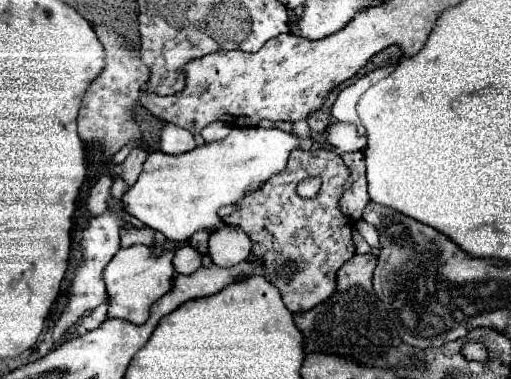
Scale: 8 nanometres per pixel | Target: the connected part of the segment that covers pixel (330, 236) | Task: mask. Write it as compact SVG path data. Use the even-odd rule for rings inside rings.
M329 149L295 151L291 155L291 161L287 163L287 169L283 173L279 173L279 177L271 177L271 181L267 181L267 185L259 187L255 193L247 193L247 197L241 197L239 211L223 219L229 225L241 227L251 237L253 253L267 267L265 279L281 291L287 309L293 313L305 313L305 311L317 307L319 303L327 301L327 297L331 297L331 293L335 293L337 271L343 267L343 263L347 263L355 255L355 245L353 245L353 237L351 237L353 221L347 215L343 215L343 211L339 209L339 199L341 199L343 183L345 183L347 175L349 175L349 169L343 163L343 159ZM311 177L321 179L321 189L315 197L303 199L297 195L297 185Z

